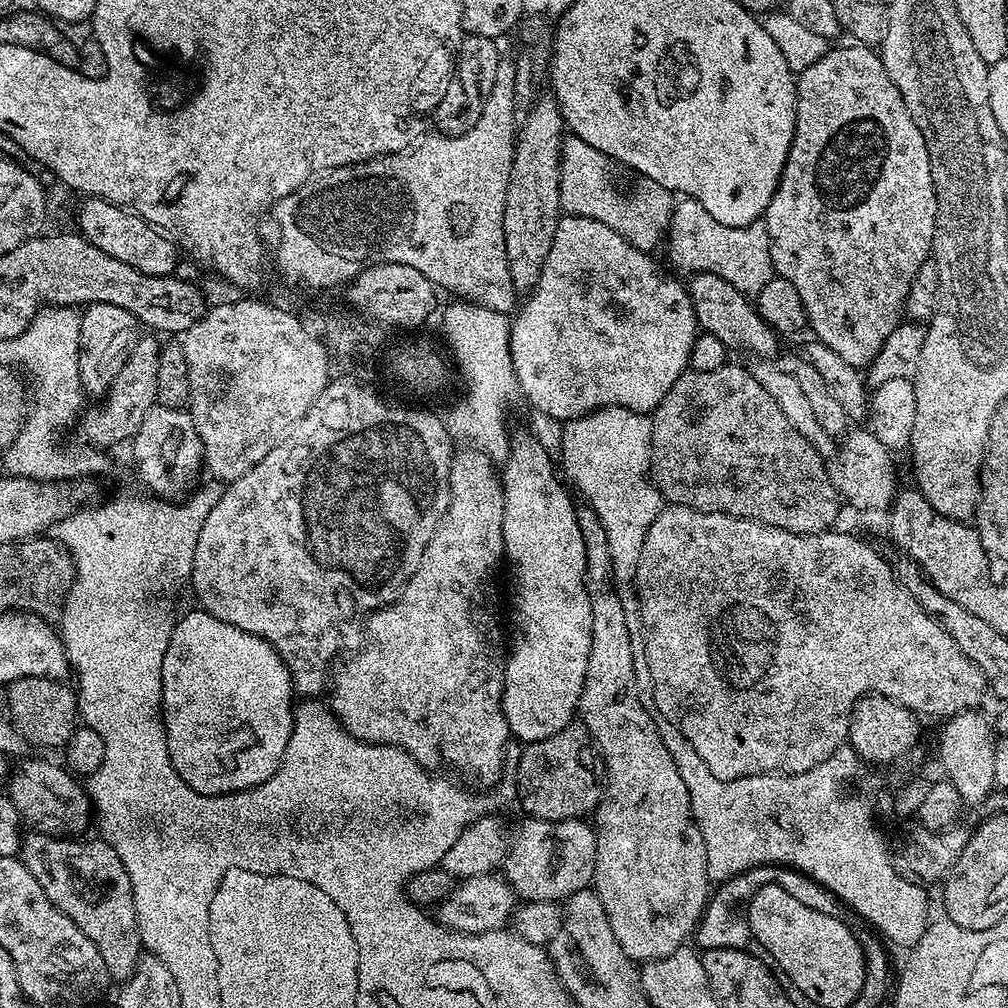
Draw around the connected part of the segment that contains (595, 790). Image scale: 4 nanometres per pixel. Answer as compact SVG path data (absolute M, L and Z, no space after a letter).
M573 722L566 725L558 734L542 738L533 744L524 744L524 753L516 764L516 796L533 820L574 820L595 813L600 797L604 794L606 777L604 762L600 759L600 749L592 741L592 736L584 729L583 724Z

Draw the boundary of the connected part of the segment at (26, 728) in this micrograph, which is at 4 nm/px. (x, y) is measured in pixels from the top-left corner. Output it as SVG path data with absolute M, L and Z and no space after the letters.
M27 676L18 678L13 684L7 685L6 703L8 705L8 714L12 725L20 733L25 741L37 744L40 748L63 749L68 743L69 738L73 736L78 727L78 696L71 687L67 688L64 680L51 680L45 676Z

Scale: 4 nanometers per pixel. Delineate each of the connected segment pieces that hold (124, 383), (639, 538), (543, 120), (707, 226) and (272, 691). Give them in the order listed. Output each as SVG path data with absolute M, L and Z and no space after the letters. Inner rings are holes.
M142 336L126 358L122 362L122 370L118 370L118 378L108 387L106 401L108 404L100 404L97 408L89 407L83 413L78 428L84 431L84 436L89 445L100 450L108 450L111 444L120 444L131 441L136 435L138 426L146 418L149 410L157 404L157 376L158 362L160 361L161 341L157 337ZM88 412L88 413L87 413ZM84 420L84 421L83 421Z
M609 406L598 408L595 412L587 412L584 416L567 421L563 428L564 433L560 436L558 464L562 469L563 479L571 485L574 492L574 487L576 487L575 495L577 497L580 495L584 499L581 501L595 512L596 517L602 522L602 530L606 530L606 542L610 542L610 562L614 566L614 582L618 590L618 598L622 598L622 607L626 614L626 627L630 634L631 656L634 657L634 678L638 682L638 694L642 706L651 709L653 707L652 679L650 678L650 666L646 662L646 642L644 641L640 600L636 596L636 571L638 570L638 557L642 555L642 542L646 542L646 530L650 530L654 518L658 518L662 507L660 492L649 479L648 463L652 453L652 418L651 415L635 412L629 408Z
M551 94L536 98L530 110L530 118L516 133L516 149L510 166L510 182L506 186L506 206L502 214L502 230L506 238L506 262L510 266L510 282L517 293L528 294L535 288L542 274L542 266L546 266L546 254L550 254L550 246L554 246L554 234L558 230L558 222L562 215L560 206L560 147L566 135L566 125L560 105Z
M680 198L675 201L666 237L667 248L669 254L672 255L673 262L681 264L688 271L688 274L713 272L726 278L726 282L730 282L730 286L734 286L745 294L760 292L762 286L766 286L766 282L770 282L774 275L772 259L770 258L770 238L763 219L756 220L753 224L747 224L741 228L722 226L722 222L718 222L714 218L710 218L710 214L706 214L702 202L691 198Z
M203 610L188 612L172 625L172 637L166 646L166 658L162 658L162 698L164 699L164 729L166 730L166 746L170 750L170 762L174 762L174 770L196 792L207 796L225 796L227 792L241 792L247 788L258 786L269 780L278 770L282 762L282 754L286 754L286 742L290 742L292 733L292 713L294 711L294 689L292 675L282 662L278 650L270 646L258 634L250 634L240 630L238 626L230 626L230 622L222 622Z

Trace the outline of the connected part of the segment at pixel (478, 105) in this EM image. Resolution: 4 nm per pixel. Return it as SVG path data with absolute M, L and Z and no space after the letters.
M465 35L458 45L456 73L444 88L444 97L436 104L435 131L442 136L461 136L474 130L478 118L482 118L482 106L494 90L494 78L498 78L498 66L502 59L501 45L490 38Z

